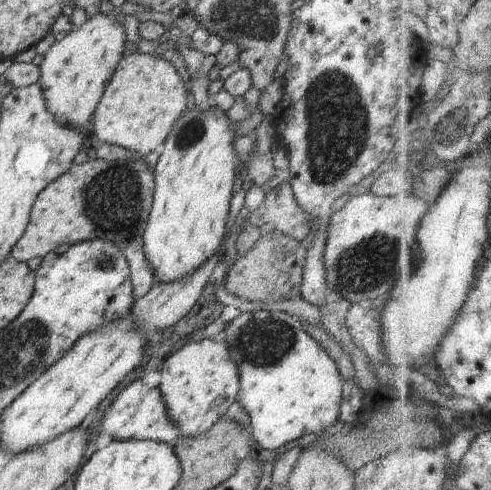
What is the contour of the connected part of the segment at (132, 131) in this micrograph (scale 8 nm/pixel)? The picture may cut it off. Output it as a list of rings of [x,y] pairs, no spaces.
[[[124,54],[91,119],[91,139],[147,155],[165,143],[178,118],[191,107],[186,83],[168,61],[150,54]]]

